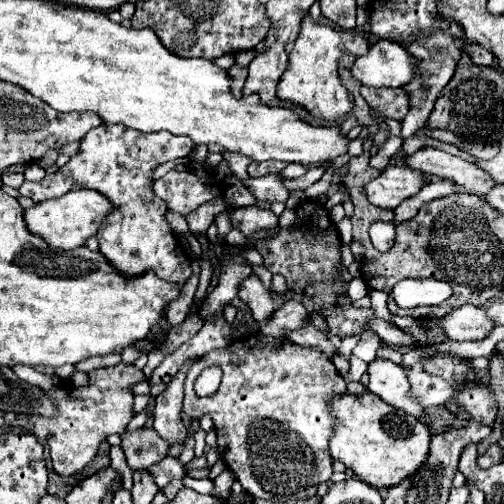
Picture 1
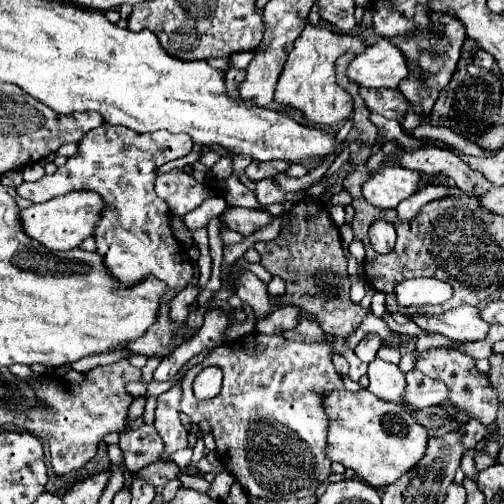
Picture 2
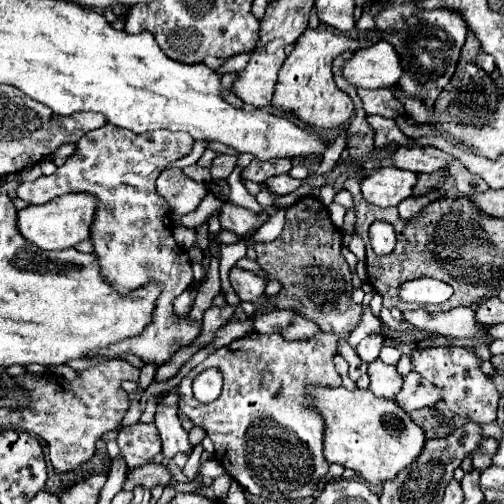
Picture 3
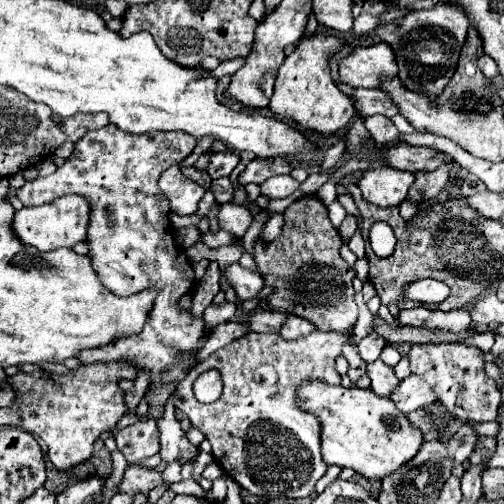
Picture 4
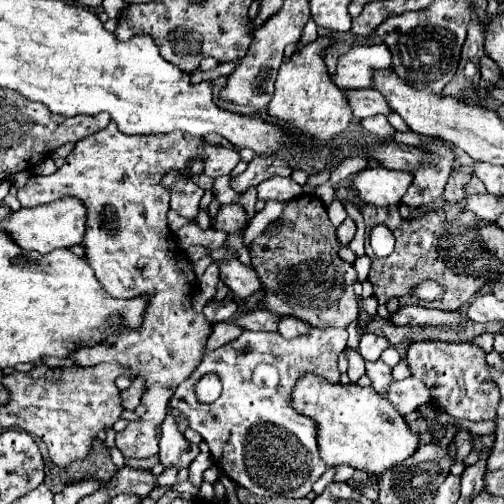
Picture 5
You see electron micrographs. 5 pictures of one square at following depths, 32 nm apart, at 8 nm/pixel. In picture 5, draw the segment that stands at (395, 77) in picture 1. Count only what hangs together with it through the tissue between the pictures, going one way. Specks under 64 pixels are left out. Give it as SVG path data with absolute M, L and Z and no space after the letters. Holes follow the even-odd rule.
M384 44L352 46L338 58L336 72L330 78L340 90L370 88L372 70L376 68L390 68L390 52Z

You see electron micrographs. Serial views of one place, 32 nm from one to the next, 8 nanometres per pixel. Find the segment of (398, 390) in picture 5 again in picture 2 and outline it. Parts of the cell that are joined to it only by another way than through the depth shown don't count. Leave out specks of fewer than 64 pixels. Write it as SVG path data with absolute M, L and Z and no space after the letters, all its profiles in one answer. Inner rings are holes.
M416 370L406 374L406 390L402 396L406 408L436 406L446 400L446 394L448 388L444 388L444 384L436 384L436 380L428 380L428 376L420 376Z

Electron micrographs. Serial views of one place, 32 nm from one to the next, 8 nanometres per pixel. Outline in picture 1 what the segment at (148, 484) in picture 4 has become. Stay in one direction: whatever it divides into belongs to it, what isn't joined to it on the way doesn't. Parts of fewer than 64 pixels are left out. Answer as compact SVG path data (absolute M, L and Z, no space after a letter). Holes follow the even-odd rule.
M166 456L166 458L160 460L158 464L150 466L148 472L152 474L154 484L156 484L158 488L164 488L170 480L174 480L174 478L184 478L184 476L186 476L186 466L182 466L176 458Z

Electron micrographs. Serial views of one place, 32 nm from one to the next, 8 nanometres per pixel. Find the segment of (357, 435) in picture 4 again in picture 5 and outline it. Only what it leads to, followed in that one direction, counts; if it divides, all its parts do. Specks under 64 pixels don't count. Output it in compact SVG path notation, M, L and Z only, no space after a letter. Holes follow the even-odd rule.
M308 372L298 378L290 406L298 414L314 420L320 458L326 466L346 464L368 476L378 476L404 462L418 448L418 434L412 432L396 408L370 386L362 388L352 382L328 382L326 378Z

